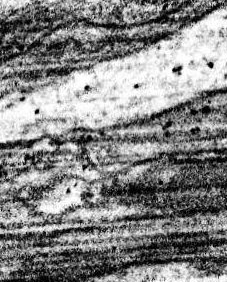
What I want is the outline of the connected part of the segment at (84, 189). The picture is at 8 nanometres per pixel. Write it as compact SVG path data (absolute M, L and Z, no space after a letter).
M57 177L53 179L51 188L33 189L24 187L16 197L26 200L33 213L50 218L58 218L68 210L83 204L99 204L103 195L114 188L114 180L108 178L101 182L87 183L75 177Z

